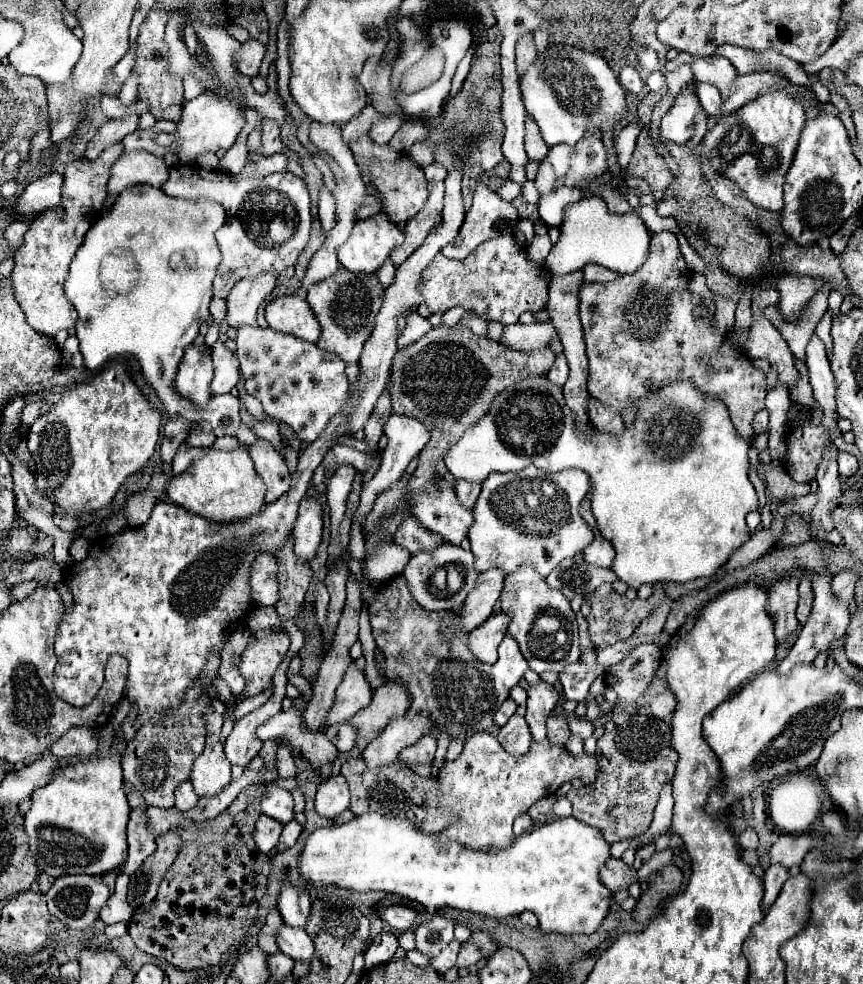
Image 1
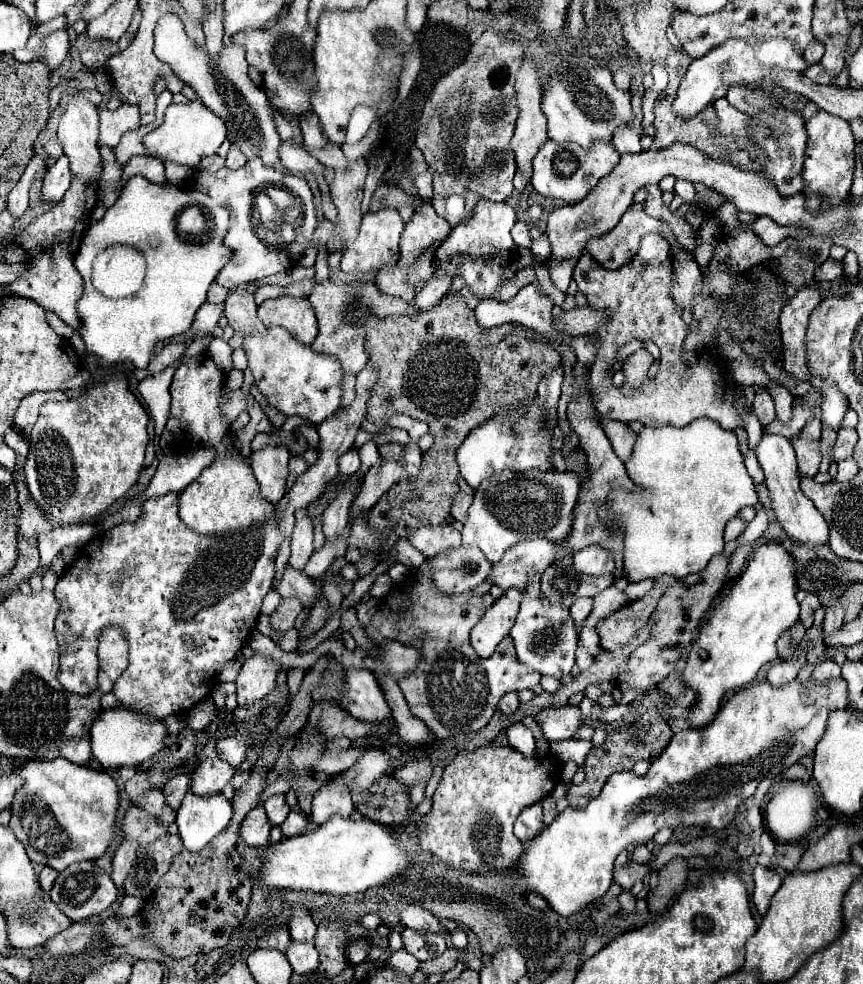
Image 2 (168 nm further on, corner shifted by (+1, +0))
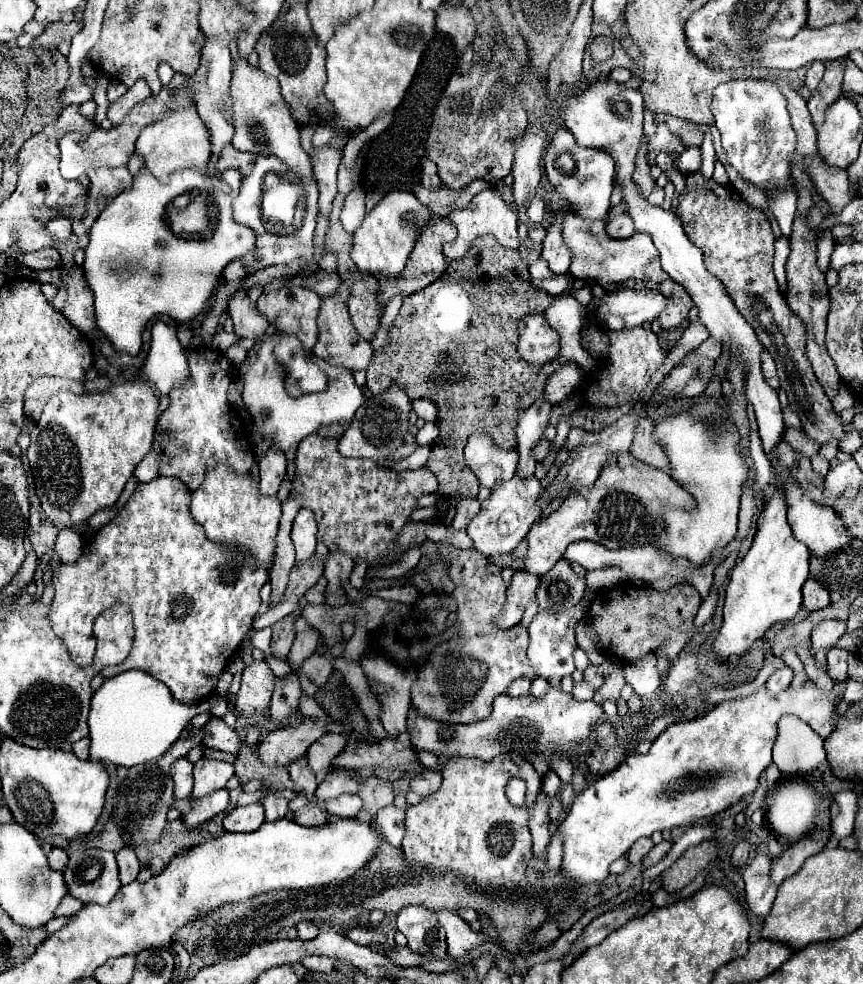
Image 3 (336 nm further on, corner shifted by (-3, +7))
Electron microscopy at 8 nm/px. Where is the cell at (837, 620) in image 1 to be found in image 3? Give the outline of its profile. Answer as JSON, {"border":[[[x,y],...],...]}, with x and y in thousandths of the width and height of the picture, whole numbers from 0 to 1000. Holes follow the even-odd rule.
{"border":[[[904,678],[904,680],[899,680],[895,686],[892,686],[892,690],[888,692],[888,696],[890,698],[913,698],[915,696],[915,692],[918,692],[918,680],[915,678]]]}

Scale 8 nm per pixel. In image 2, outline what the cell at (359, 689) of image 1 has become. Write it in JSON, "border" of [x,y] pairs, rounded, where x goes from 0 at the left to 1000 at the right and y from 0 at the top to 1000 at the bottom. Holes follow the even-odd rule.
{"border":[[[401,681],[401,699],[396,717],[415,732],[426,736],[443,736],[454,730],[445,703],[429,681]]]}

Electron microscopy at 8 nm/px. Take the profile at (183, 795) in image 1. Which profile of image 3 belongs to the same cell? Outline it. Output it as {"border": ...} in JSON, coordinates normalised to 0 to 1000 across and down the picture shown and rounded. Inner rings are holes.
{"border":[[[213,769],[199,777],[199,792],[202,792],[202,810],[218,812],[222,806],[222,775]]]}

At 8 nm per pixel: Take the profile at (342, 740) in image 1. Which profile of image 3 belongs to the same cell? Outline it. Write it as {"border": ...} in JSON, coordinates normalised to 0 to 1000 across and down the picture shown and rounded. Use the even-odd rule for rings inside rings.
{"border":[[[378,745],[375,749],[371,749],[355,765],[357,769],[357,777],[362,779],[362,784],[371,784],[382,779],[385,769],[389,769],[396,761],[401,759],[401,749],[392,747],[392,745]]]}

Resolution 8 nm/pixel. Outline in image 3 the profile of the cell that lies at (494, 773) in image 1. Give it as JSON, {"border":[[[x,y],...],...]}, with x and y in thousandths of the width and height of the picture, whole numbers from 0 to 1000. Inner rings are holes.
{"border":[[[603,767],[572,769],[568,773],[545,771],[545,769],[524,769],[512,782],[512,798],[505,806],[494,810],[489,816],[470,822],[470,849],[466,855],[468,871],[477,879],[494,881],[498,885],[526,887],[535,893],[547,893],[559,901],[600,901],[607,895],[610,877],[616,871],[616,851],[610,840],[612,826],[610,818],[619,816],[628,800],[628,788]],[[603,790],[610,794],[610,816],[598,820],[586,810],[586,798],[591,792]]]}

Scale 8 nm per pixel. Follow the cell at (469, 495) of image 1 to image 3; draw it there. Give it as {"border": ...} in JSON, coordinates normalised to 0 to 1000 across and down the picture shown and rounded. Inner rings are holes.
{"border":[[[535,505],[528,511],[528,525],[524,529],[524,536],[528,538],[540,538],[542,529],[556,519],[556,509],[549,505]]]}

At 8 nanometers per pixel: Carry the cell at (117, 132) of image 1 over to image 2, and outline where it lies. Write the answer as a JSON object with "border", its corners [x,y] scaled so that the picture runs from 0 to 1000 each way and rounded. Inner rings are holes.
{"border":[[[141,106],[137,112],[118,112],[116,114],[116,140],[114,146],[123,146],[132,150],[139,144],[139,138],[148,132],[162,128],[162,114],[160,108]]]}

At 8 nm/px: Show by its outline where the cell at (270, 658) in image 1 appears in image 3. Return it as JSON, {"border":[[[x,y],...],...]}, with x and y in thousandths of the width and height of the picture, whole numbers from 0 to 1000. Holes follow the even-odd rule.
{"border":[[[292,672],[285,676],[273,710],[273,723],[287,729],[304,727],[313,716],[317,692],[320,688],[308,672]]]}

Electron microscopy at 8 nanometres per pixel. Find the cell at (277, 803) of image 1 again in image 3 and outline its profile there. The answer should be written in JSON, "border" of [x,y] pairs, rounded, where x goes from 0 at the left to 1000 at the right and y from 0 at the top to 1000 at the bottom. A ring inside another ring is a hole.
{"border":[[[313,806],[304,814],[304,818],[308,824],[308,834],[322,834],[322,832],[331,830],[331,826],[334,826],[334,812],[322,806]]]}

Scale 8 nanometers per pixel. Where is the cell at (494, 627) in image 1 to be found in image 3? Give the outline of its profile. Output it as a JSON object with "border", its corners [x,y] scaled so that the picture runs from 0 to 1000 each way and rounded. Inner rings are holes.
{"border":[[[598,580],[593,586],[593,592],[586,601],[586,613],[582,617],[582,623],[577,629],[572,629],[572,637],[596,637],[603,633],[605,623],[610,615],[616,611],[621,597],[623,597],[623,584],[616,584],[612,580]]]}

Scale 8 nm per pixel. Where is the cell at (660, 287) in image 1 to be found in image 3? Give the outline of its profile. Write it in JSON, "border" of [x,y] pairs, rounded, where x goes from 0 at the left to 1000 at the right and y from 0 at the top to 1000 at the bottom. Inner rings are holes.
{"border":[[[654,216],[647,225],[651,227],[654,245],[665,257],[660,277],[667,284],[688,284],[700,294],[758,294],[774,304],[772,314],[762,322],[765,332],[779,336],[790,330],[802,312],[802,304],[797,304],[797,298],[765,271],[765,259],[751,237],[735,237],[723,245],[711,245],[700,239],[700,225],[681,225],[665,216]]]}

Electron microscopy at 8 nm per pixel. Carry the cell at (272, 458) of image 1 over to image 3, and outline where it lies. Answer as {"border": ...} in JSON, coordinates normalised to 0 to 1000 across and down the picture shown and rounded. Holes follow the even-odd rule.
{"border":[[[313,454],[299,468],[299,473],[301,473],[301,501],[320,503],[331,483],[331,462],[320,454]]]}

